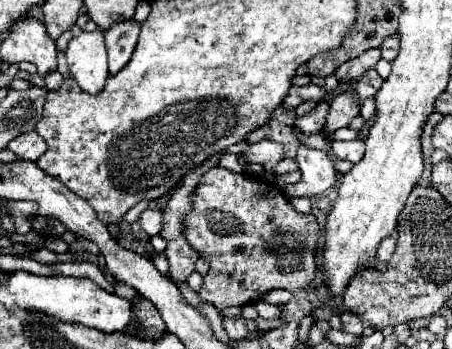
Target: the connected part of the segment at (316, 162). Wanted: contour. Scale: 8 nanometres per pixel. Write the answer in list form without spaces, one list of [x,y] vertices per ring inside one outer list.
[[[299,145],[297,163],[299,163],[299,171],[303,177],[299,183],[283,189],[289,197],[315,197],[335,185],[337,181],[335,167],[327,151]]]

